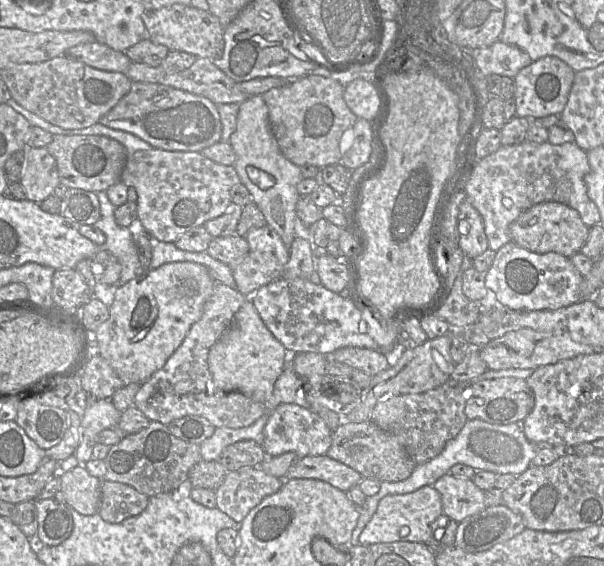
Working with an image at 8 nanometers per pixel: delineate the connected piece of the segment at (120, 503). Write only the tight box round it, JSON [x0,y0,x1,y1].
[98,480,149,523]

